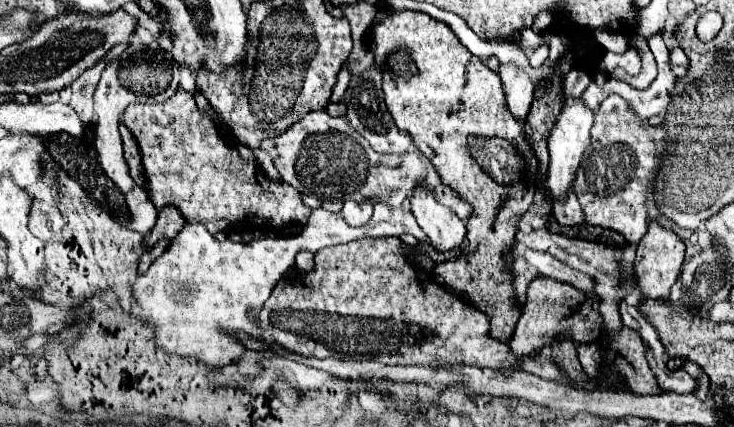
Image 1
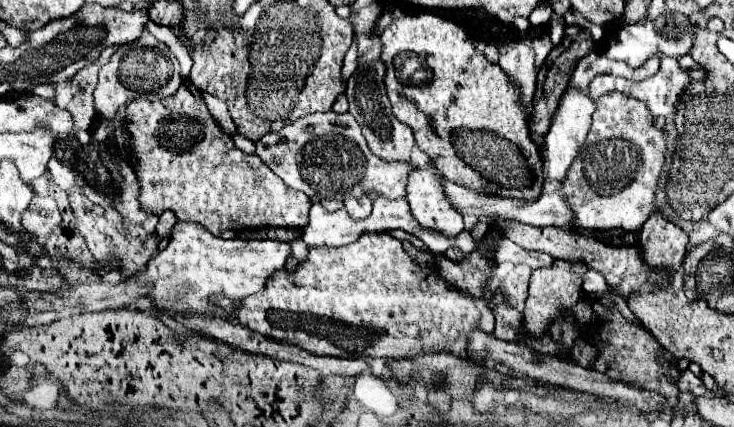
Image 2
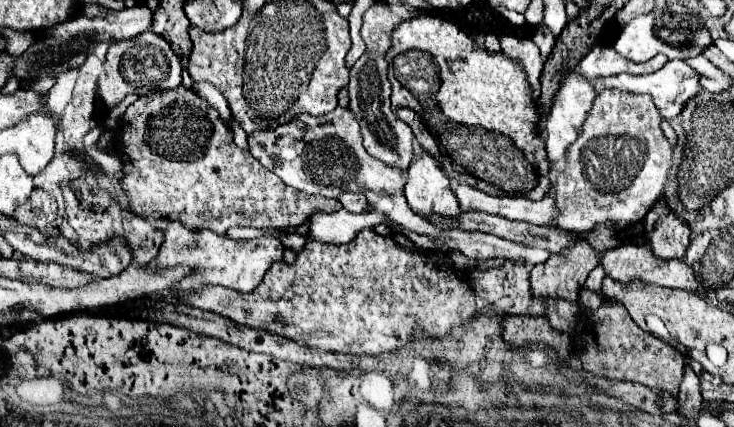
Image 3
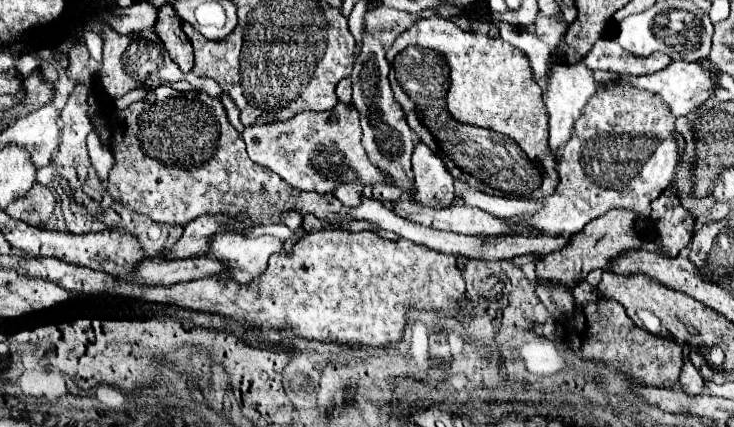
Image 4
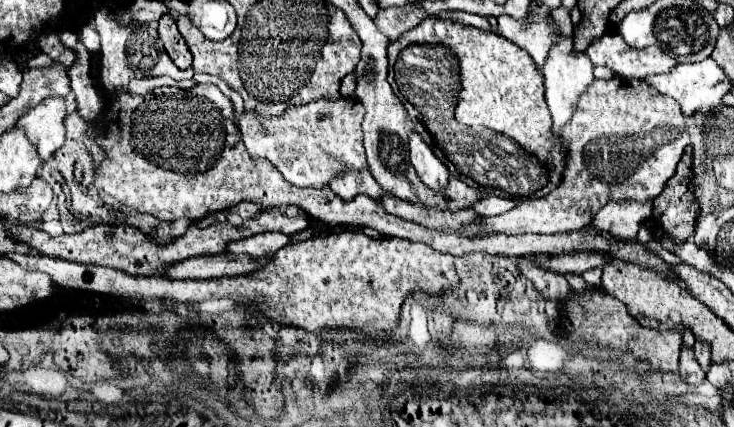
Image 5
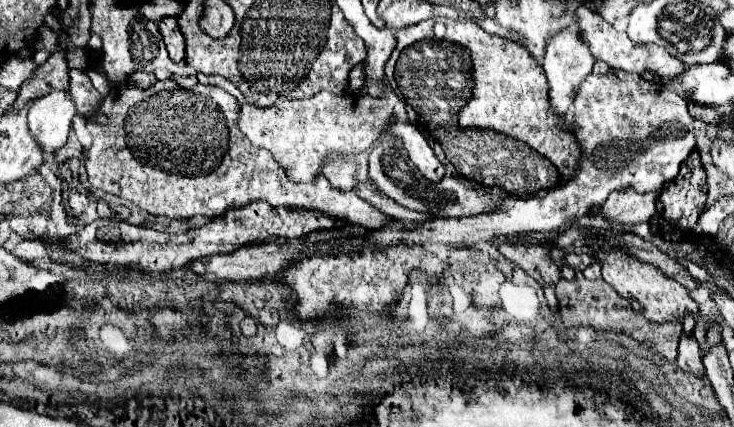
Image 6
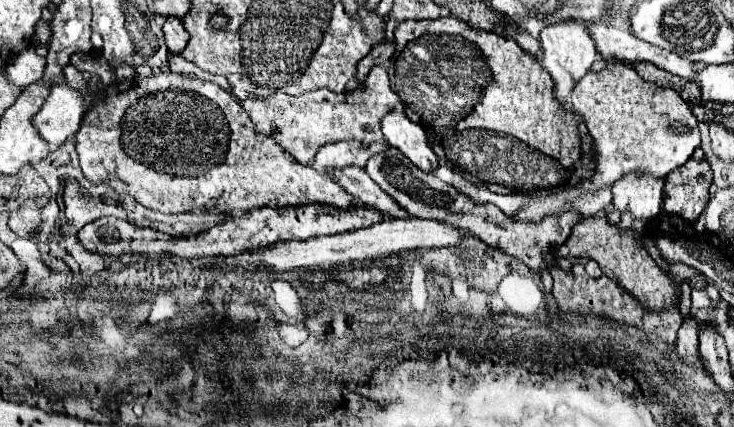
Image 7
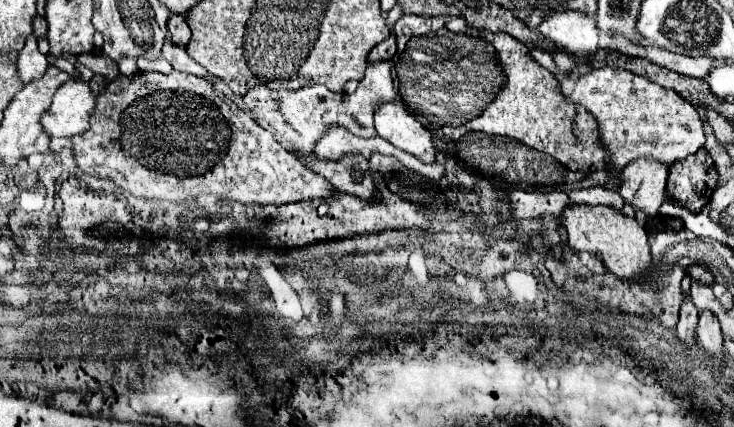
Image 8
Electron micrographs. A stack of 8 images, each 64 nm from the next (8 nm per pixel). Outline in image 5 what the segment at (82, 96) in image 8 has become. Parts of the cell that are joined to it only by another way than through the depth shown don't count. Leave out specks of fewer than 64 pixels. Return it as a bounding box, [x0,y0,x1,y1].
[16,98,64,162]

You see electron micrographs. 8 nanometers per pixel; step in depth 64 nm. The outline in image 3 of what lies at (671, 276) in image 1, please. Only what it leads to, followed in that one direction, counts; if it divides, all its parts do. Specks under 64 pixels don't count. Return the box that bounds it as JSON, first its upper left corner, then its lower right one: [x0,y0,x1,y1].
[644,202,690,260]

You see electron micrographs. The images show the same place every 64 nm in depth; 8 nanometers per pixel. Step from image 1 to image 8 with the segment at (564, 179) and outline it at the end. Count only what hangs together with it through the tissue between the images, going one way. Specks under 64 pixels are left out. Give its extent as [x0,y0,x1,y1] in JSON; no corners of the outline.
[538,12,598,76]

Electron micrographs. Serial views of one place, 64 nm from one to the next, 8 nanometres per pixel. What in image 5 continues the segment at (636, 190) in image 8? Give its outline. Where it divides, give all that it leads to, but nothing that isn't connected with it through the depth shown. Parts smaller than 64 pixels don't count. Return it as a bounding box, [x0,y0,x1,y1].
[592,202,652,242]

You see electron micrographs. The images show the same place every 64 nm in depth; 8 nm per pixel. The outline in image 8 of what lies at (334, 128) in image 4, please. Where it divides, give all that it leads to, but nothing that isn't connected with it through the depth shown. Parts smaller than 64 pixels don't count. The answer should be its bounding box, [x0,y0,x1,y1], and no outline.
[244,62,396,158]

